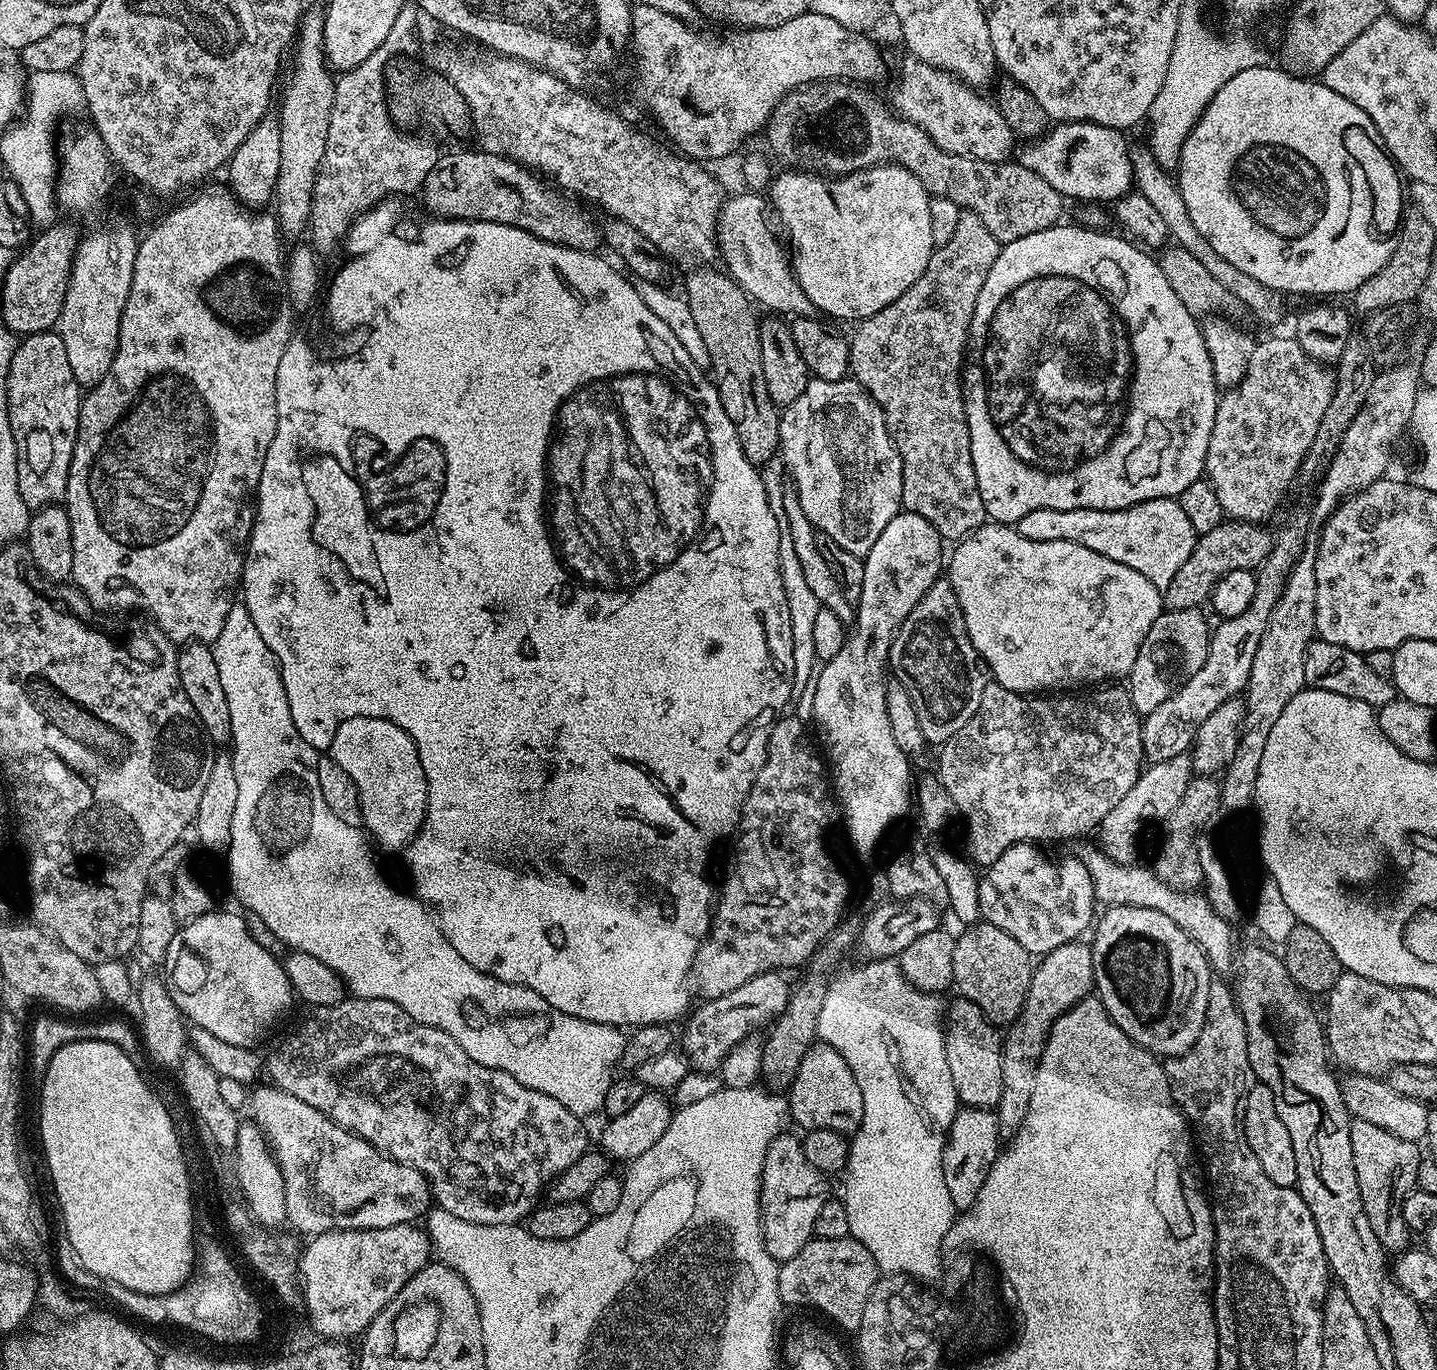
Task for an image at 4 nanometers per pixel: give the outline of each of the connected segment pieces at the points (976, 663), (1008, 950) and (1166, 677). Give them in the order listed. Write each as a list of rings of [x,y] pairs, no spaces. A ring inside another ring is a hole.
[[[946,578],[933,582],[925,596],[909,612],[909,616],[901,622],[889,648],[887,667],[891,675],[905,688],[910,702],[917,712],[917,722],[929,729],[936,728],[941,741],[949,740],[978,710],[982,702],[982,694],[990,683],[988,665],[976,655],[974,642],[968,640],[966,622],[962,614],[962,606],[958,602],[958,594],[954,594],[954,586]]]
[[[977,922],[962,932],[961,936],[955,937],[952,975],[955,987],[960,987],[959,995],[981,1008],[993,1025],[1013,1024],[1026,1002],[1034,975],[1033,957],[1022,946],[1018,946],[1018,942],[1014,942],[1006,930],[998,930],[998,926],[993,924]]]
[[[1200,608],[1173,612],[1164,610],[1154,626],[1150,626],[1138,650],[1138,658],[1134,658],[1134,666],[1126,677],[1126,687],[1132,694],[1132,705],[1137,713],[1147,714],[1162,705],[1184,681],[1199,672],[1206,662],[1210,625],[1202,613]]]

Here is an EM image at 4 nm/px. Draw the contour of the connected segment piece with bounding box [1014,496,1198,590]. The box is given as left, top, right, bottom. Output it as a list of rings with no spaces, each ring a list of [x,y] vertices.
[[[1163,496],[1157,500],[1143,500],[1129,508],[1079,508],[1078,510],[1030,510],[1014,525],[1022,538],[1038,542],[1074,542],[1110,558],[1122,562],[1138,574],[1145,576],[1154,587],[1163,590],[1194,550],[1198,539],[1182,510],[1179,499]]]

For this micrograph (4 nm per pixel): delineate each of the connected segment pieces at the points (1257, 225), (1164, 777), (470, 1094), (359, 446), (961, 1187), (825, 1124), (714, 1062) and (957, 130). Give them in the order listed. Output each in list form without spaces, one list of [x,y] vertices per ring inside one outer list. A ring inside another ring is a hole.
[[[1276,66],[1242,70],[1213,97],[1192,132],[1185,138],[1181,146],[1179,172],[1178,187],[1189,211],[1190,222],[1194,222],[1196,231],[1206,238],[1209,249],[1213,253],[1216,251],[1221,256],[1219,259],[1235,271],[1250,274],[1250,278],[1258,278],[1262,286],[1270,286],[1285,294],[1301,292],[1304,296],[1316,296],[1312,298],[1336,298],[1332,296],[1340,296],[1343,292],[1352,294],[1386,266],[1396,249],[1398,233],[1402,228],[1400,215],[1404,212],[1404,200],[1406,204],[1406,184],[1396,162],[1374,135],[1370,118],[1366,118],[1366,114],[1358,110],[1354,102],[1342,98],[1342,94],[1334,94],[1334,90],[1315,79],[1291,76]]]
[[[1177,758],[1175,760],[1158,762],[1145,767],[1140,777],[1130,786],[1129,792],[1102,818],[1098,829],[1100,836],[1100,850],[1111,860],[1119,864],[1133,863],[1139,859],[1138,844],[1144,844],[1148,840],[1148,831],[1156,823],[1167,821],[1170,814],[1182,802],[1190,783],[1190,764],[1187,759]]]
[[[345,998],[345,999],[343,999],[343,1000],[341,1000],[341,1001],[340,1001],[340,1003],[338,1003],[338,1004],[331,1004],[331,1005],[330,1005],[330,1007],[329,1007],[329,1008],[317,1008],[317,1009],[315,1009],[315,1011],[313,1011],[313,1012],[312,1012],[312,1013],[311,1013],[311,1014],[312,1014],[312,1015],[313,1015],[313,1016],[312,1016],[312,1017],[310,1017],[310,1018],[309,1018],[309,1020],[308,1020],[308,1021],[306,1021],[306,1022],[305,1022],[305,1024],[304,1024],[304,1025],[302,1025],[302,1026],[301,1026],[301,1028],[300,1028],[300,1029],[298,1029],[298,1030],[297,1030],[297,1032],[292,1032],[292,1033],[290,1033],[290,1034],[289,1034],[289,1036],[288,1036],[288,1037],[286,1037],[286,1038],[285,1038],[285,1040],[284,1040],[284,1041],[282,1041],[282,1042],[281,1042],[281,1044],[280,1044],[280,1045],[278,1045],[278,1046],[277,1046],[277,1048],[276,1048],[276,1049],[274,1049],[274,1050],[273,1050],[273,1052],[272,1052],[272,1053],[270,1053],[270,1054],[269,1054],[269,1056],[266,1056],[266,1072],[267,1072],[267,1075],[268,1075],[268,1072],[269,1072],[269,1074],[270,1074],[270,1075],[272,1075],[272,1080],[271,1080],[271,1083],[272,1083],[272,1084],[273,1084],[273,1085],[275,1085],[275,1087],[278,1087],[278,1088],[281,1088],[281,1090],[283,1090],[283,1091],[284,1091],[284,1092],[285,1092],[285,1093],[286,1093],[286,1094],[290,1094],[290,1095],[291,1095],[291,1096],[293,1096],[293,1097],[294,1097],[294,1098],[298,1098],[298,1099],[299,1099],[299,1100],[301,1100],[301,1101],[302,1101],[302,1102],[306,1102],[306,1106],[314,1106],[314,1110],[318,1110],[318,1111],[319,1111],[319,1112],[321,1112],[321,1113],[322,1113],[322,1114],[326,1114],[326,1115],[327,1115],[327,1116],[329,1116],[329,1118],[330,1118],[330,1119],[331,1119],[331,1120],[332,1120],[332,1121],[334,1121],[334,1123],[336,1123],[336,1124],[337,1124],[337,1125],[338,1125],[338,1126],[342,1126],[342,1127],[343,1127],[343,1128],[344,1128],[344,1129],[346,1129],[346,1131],[347,1131],[347,1132],[352,1132],[352,1133],[354,1133],[354,1134],[355,1134],[355,1136],[360,1136],[360,1137],[362,1137],[362,1138],[363,1138],[363,1139],[364,1139],[364,1140],[365,1140],[365,1141],[366,1141],[366,1142],[370,1142],[370,1143],[371,1143],[371,1144],[373,1144],[373,1146],[374,1146],[374,1147],[376,1147],[376,1149],[378,1149],[378,1151],[380,1151],[380,1152],[382,1152],[382,1146],[384,1146],[384,1155],[385,1155],[385,1156],[391,1156],[391,1157],[392,1157],[392,1159],[394,1159],[394,1160],[401,1160],[401,1161],[402,1161],[402,1163],[403,1163],[403,1164],[409,1164],[409,1165],[410,1165],[410,1166],[414,1166],[414,1167],[415,1167],[415,1168],[416,1168],[416,1169],[418,1169],[418,1170],[419,1170],[419,1171],[420,1171],[420,1172],[422,1172],[422,1173],[424,1173],[424,1175],[425,1175],[425,1176],[427,1176],[427,1177],[428,1177],[428,1179],[429,1179],[429,1181],[430,1181],[430,1187],[431,1187],[431,1190],[432,1190],[432,1198],[433,1198],[433,1201],[435,1201],[435,1203],[436,1203],[436,1204],[437,1204],[437,1205],[439,1205],[439,1207],[441,1207],[441,1208],[445,1208],[445,1210],[447,1210],[447,1212],[449,1212],[449,1213],[450,1213],[450,1214],[454,1214],[454,1215],[455,1215],[455,1216],[457,1216],[457,1217],[458,1217],[458,1218],[462,1218],[462,1219],[463,1219],[463,1220],[465,1220],[465,1221],[466,1221],[466,1222],[470,1222],[470,1223],[471,1223],[471,1224],[514,1224],[514,1225],[519,1225],[519,1224],[520,1224],[520,1223],[521,1223],[521,1221],[523,1221],[523,1220],[524,1220],[524,1219],[525,1219],[525,1217],[527,1217],[527,1216],[528,1216],[528,1215],[529,1215],[529,1213],[531,1213],[531,1212],[532,1212],[532,1211],[533,1211],[533,1208],[534,1208],[534,1205],[535,1205],[535,1204],[536,1204],[536,1203],[537,1203],[537,1201],[536,1201],[536,1202],[535,1202],[535,1200],[536,1200],[536,1199],[538,1199],[538,1198],[539,1198],[539,1196],[540,1196],[540,1191],[542,1191],[542,1193],[543,1193],[543,1192],[544,1192],[544,1191],[545,1191],[545,1189],[547,1189],[547,1188],[548,1188],[548,1187],[549,1187],[549,1185],[550,1185],[550,1184],[552,1184],[552,1182],[553,1182],[553,1180],[555,1180],[555,1179],[556,1179],[556,1177],[557,1177],[557,1176],[558,1176],[558,1175],[559,1175],[559,1174],[560,1174],[560,1173],[562,1173],[562,1172],[564,1172],[564,1171],[565,1171],[565,1170],[566,1170],[566,1169],[567,1169],[567,1168],[568,1168],[568,1165],[569,1165],[569,1164],[571,1164],[571,1161],[570,1161],[570,1159],[569,1159],[569,1158],[568,1158],[568,1156],[564,1156],[564,1152],[568,1152],[568,1144],[552,1144],[552,1136],[556,1136],[556,1132],[548,1132],[548,1124],[544,1124],[544,1112],[556,1112],[556,1108],[552,1108],[552,1102],[553,1102],[553,1100],[554,1100],[554,1098],[550,1098],[550,1094],[542,1094],[542,1093],[541,1093],[541,1092],[539,1092],[539,1091],[538,1091],[538,1090],[534,1090],[534,1089],[533,1089],[533,1088],[527,1088],[527,1086],[526,1086],[526,1085],[525,1085],[525,1084],[523,1084],[523,1083],[522,1083],[522,1082],[518,1082],[518,1078],[510,1078],[510,1074],[506,1074],[506,1073],[505,1073],[505,1072],[503,1072],[503,1071],[502,1071],[502,1070],[494,1070],[494,1069],[493,1069],[493,1068],[487,1068],[487,1067],[486,1067],[486,1066],[482,1066],[482,1065],[481,1065],[481,1064],[479,1064],[479,1063],[478,1063],[478,1062],[474,1062],[474,1058],[470,1058],[470,1054],[466,1054],[466,1050],[462,1050],[462,1046],[458,1046],[458,1042],[454,1042],[454,1038],[450,1038],[450,1034],[446,1034],[446,1030],[438,1030],[438,1029],[437,1029],[437,1028],[435,1028],[435,1027],[434,1027],[434,1026],[430,1026],[430,1025],[429,1025],[429,1024],[423,1024],[423,1023],[422,1023],[422,1022],[418,1022],[418,1021],[417,1021],[417,1020],[416,1020],[416,1019],[414,1019],[414,1018],[413,1018],[413,1017],[412,1017],[412,1016],[411,1016],[411,1015],[410,1015],[410,1014],[406,1014],[406,1010],[402,1010],[402,1006],[398,1006],[398,1005],[397,1005],[397,1004],[395,1004],[395,1003],[394,1003],[394,1002],[390,1002],[390,1001],[389,1001],[389,1000],[362,1000],[362,999],[359,999],[359,998]],[[354,1027],[356,1027],[356,1028],[361,1028],[361,1030],[362,1030],[362,1032],[363,1032],[363,1033],[362,1033],[362,1034],[360,1034],[360,1033],[358,1033],[358,1032],[356,1032],[356,1033],[354,1033],[354,1032],[352,1032],[352,1033],[350,1033],[350,1032],[345,1032],[345,1030],[344,1030],[344,1029],[342,1029],[342,1028],[354,1028]],[[345,1045],[346,1045],[346,1046],[350,1046],[350,1045],[352,1045],[352,1046],[354,1046],[354,1047],[356,1047],[356,1048],[359,1048],[359,1050],[356,1050],[356,1051],[354,1051],[354,1052],[353,1052],[353,1054],[348,1054],[348,1055],[346,1055],[346,1056],[344,1056],[344,1055],[342,1055],[342,1054],[338,1054],[338,1052],[340,1052],[340,1051],[342,1051],[342,1050],[343,1050],[343,1048],[344,1048],[344,1046],[345,1046]],[[463,1156],[464,1156],[464,1160],[465,1160],[465,1164],[464,1164],[464,1168],[465,1168],[465,1172],[464,1172],[464,1168],[463,1168],[463,1166],[462,1166],[462,1165],[460,1165],[460,1159],[462,1159],[462,1158],[463,1158]],[[463,1172],[464,1172],[464,1188],[463,1188],[463,1186],[462,1186],[462,1185],[460,1185],[460,1184],[459,1184],[459,1182],[458,1182],[458,1181],[456,1181],[456,1180],[455,1180],[455,1178],[454,1178],[454,1177],[452,1177],[452,1176],[460,1176],[460,1175],[462,1175],[462,1174],[463,1174]]]
[[[389,198],[383,204],[378,204],[364,213],[353,224],[352,229],[348,231],[346,245],[348,244],[350,251],[360,253],[341,266],[340,273],[333,278],[328,291],[326,288],[326,297],[337,310],[344,310],[344,307],[354,308],[348,312],[351,319],[372,323],[374,335],[372,335],[371,345],[364,351],[362,358],[353,360],[346,366],[318,366],[315,357],[309,356],[300,349],[290,348],[286,354],[282,354],[276,402],[276,433],[274,442],[270,442],[270,450],[266,450],[266,462],[262,466],[256,515],[252,535],[248,537],[248,550],[244,557],[242,602],[258,634],[262,634],[262,642],[266,642],[266,646],[276,658],[280,677],[286,690],[286,702],[290,706],[290,718],[294,718],[294,726],[298,734],[305,737],[309,735],[308,704],[317,704],[324,712],[341,712],[339,715],[343,719],[355,716],[388,719],[401,727],[413,740],[428,779],[428,802],[424,824],[419,836],[410,847],[412,880],[416,883],[414,892],[417,897],[427,901],[444,936],[452,943],[454,950],[458,950],[458,954],[462,954],[462,958],[466,958],[466,962],[474,966],[474,970],[485,972],[487,976],[498,978],[507,984],[517,984],[528,989],[533,997],[541,996],[560,1016],[573,1016],[595,1024],[610,1024],[613,1028],[621,1030],[635,1030],[647,1024],[671,1025],[672,1020],[678,1019],[680,1015],[683,1017],[689,1011],[684,983],[689,983],[692,964],[696,960],[696,951],[700,948],[700,941],[708,935],[710,927],[710,909],[714,904],[714,884],[708,881],[708,863],[712,860],[712,847],[715,846],[719,836],[726,835],[728,831],[731,833],[734,826],[739,825],[740,814],[744,811],[744,799],[750,794],[756,772],[764,764],[768,753],[769,725],[787,709],[784,707],[787,706],[792,692],[794,693],[796,683],[794,646],[790,630],[790,606],[786,602],[786,590],[782,590],[782,574],[780,573],[778,522],[774,518],[774,510],[770,510],[761,469],[744,456],[738,434],[734,430],[734,422],[730,422],[722,406],[715,383],[706,375],[705,369],[693,362],[690,354],[682,346],[682,342],[674,334],[674,330],[670,330],[670,326],[666,326],[666,322],[662,322],[662,318],[658,318],[658,314],[654,314],[654,310],[650,310],[650,306],[642,302],[633,281],[619,267],[611,268],[595,251],[583,252],[582,249],[552,244],[550,241],[544,241],[512,225],[439,218],[429,219],[429,224],[424,224],[421,228],[416,224],[396,224],[393,228],[388,224],[380,224],[380,216],[399,214],[400,208],[396,204],[399,203]],[[556,356],[564,356],[564,360],[556,364]],[[568,356],[608,356],[608,360],[612,360],[612,356],[616,356],[616,360],[620,360],[620,356],[632,356],[632,360],[640,356],[640,374],[651,374],[656,368],[664,368],[660,360],[652,364],[652,356],[672,356],[672,368],[676,368],[676,364],[680,364],[680,368],[676,368],[676,372],[671,372],[667,378],[675,378],[680,380],[680,384],[684,384],[684,392],[688,392],[688,396],[692,396],[692,400],[700,404],[700,412],[704,412],[704,420],[708,420],[708,428],[712,428],[712,448],[716,448],[716,493],[713,495],[712,508],[708,508],[708,520],[712,524],[712,532],[716,532],[716,548],[700,548],[697,544],[692,544],[692,552],[688,552],[688,556],[684,556],[684,560],[680,560],[676,568],[670,568],[670,582],[662,584],[662,590],[656,594],[656,602],[648,600],[632,612],[604,612],[602,614],[602,610],[596,612],[594,608],[586,608],[586,604],[572,598],[568,588],[562,588],[564,584],[552,578],[554,576],[550,570],[552,562],[546,564],[548,542],[544,540],[544,528],[540,528],[540,516],[536,516],[536,504],[540,504],[540,456],[544,456],[544,435],[548,432],[548,416],[552,416],[552,408],[556,408],[556,400],[560,400],[564,392],[572,392],[576,384],[588,382],[588,376],[580,376],[584,368],[580,368],[580,364],[568,364]]]
[[[961,1107],[957,1111],[956,1117],[953,1118],[952,1125],[948,1127],[944,1153],[942,1154],[942,1174],[946,1182],[946,1190],[950,1190],[950,1202],[952,1203],[953,1209],[967,1210],[976,1203],[978,1194],[986,1182],[986,1174],[992,1172],[996,1157],[1000,1155],[1001,1151],[1002,1133],[1000,1123],[996,1121],[995,1111],[987,1108]]]
[[[829,1044],[813,1046],[802,1058],[800,1069],[791,1082],[786,1099],[790,1105],[790,1116],[801,1124],[801,1129],[822,1130],[832,1128],[836,1132],[855,1134],[863,1118],[863,1093],[861,1083],[849,1072],[846,1058]]]
[[[776,970],[763,972],[730,994],[719,996],[717,1000],[704,1000],[701,1008],[687,1017],[688,1025],[684,1028],[682,1052],[689,1065],[695,1071],[697,1068],[700,1072],[715,1073],[722,1068],[727,1055],[743,1040],[749,1039],[759,1024],[767,1025],[773,1018],[779,1017],[790,995],[790,983],[784,976],[787,975]]]
[[[908,58],[900,72],[900,85],[892,92],[890,107],[903,119],[914,122],[942,150],[995,164],[1011,161],[1017,137],[999,112],[997,105],[975,88],[969,88],[953,73]]]

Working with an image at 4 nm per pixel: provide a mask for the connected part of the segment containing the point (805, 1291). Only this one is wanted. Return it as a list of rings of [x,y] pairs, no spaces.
[[[851,1235],[846,1238],[815,1238],[806,1242],[794,1258],[780,1264],[778,1294],[781,1305],[793,1304],[796,1308],[813,1308],[829,1316],[840,1328],[852,1334],[863,1326],[863,1312],[876,1281],[881,1279],[880,1265],[874,1254]]]

